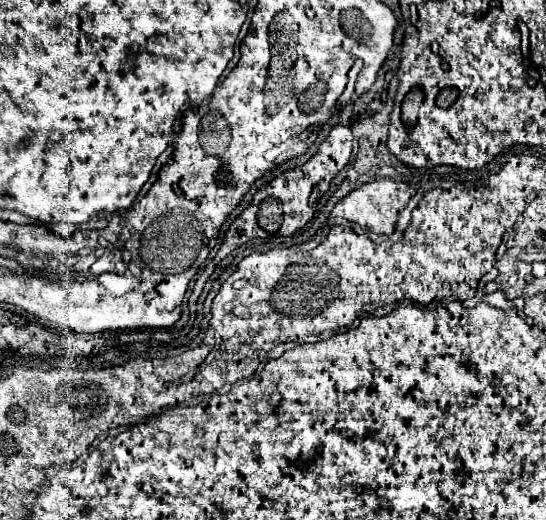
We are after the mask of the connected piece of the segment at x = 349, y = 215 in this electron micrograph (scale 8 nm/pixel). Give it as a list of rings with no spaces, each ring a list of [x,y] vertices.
[[[381,178],[381,180],[373,180],[367,182],[355,190],[351,190],[341,202],[341,212],[331,212],[331,216],[343,216],[347,220],[357,220],[359,224],[367,226],[373,232],[379,234],[391,234],[397,222],[397,212],[407,204],[407,200],[415,194],[415,188],[405,184],[405,182],[397,182],[391,178]]]

